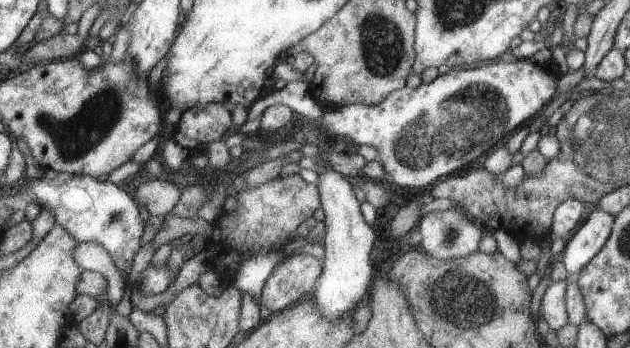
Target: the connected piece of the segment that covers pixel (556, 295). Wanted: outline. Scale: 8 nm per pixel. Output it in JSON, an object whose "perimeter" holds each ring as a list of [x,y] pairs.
{"perimeter":[[[569,279],[559,282],[550,282],[540,305],[539,314],[544,317],[548,328],[559,331],[570,324],[569,313],[566,308],[565,293]]]}

